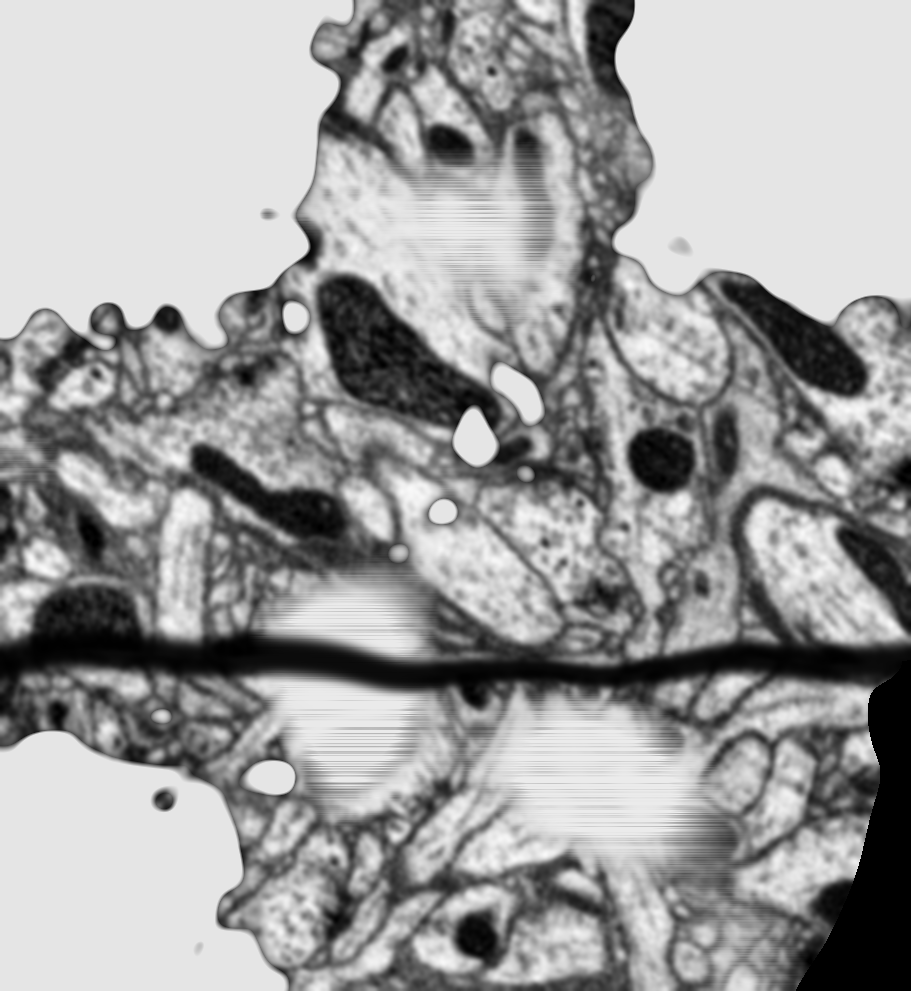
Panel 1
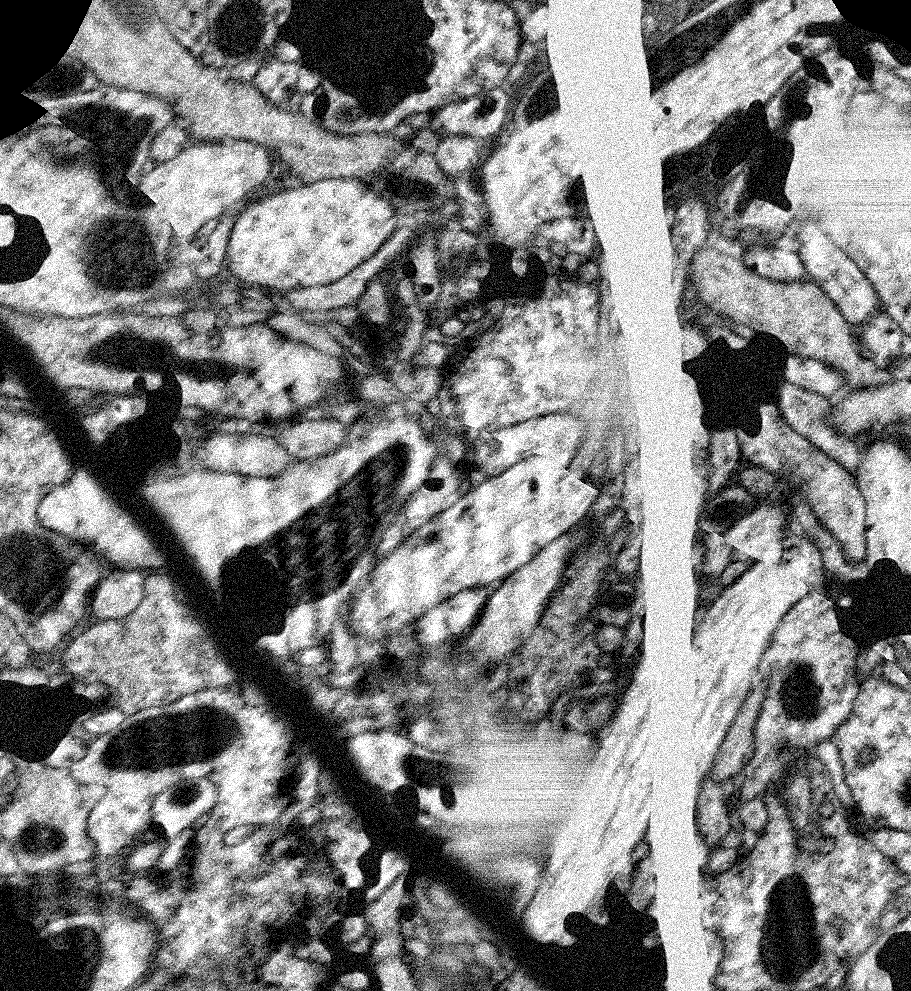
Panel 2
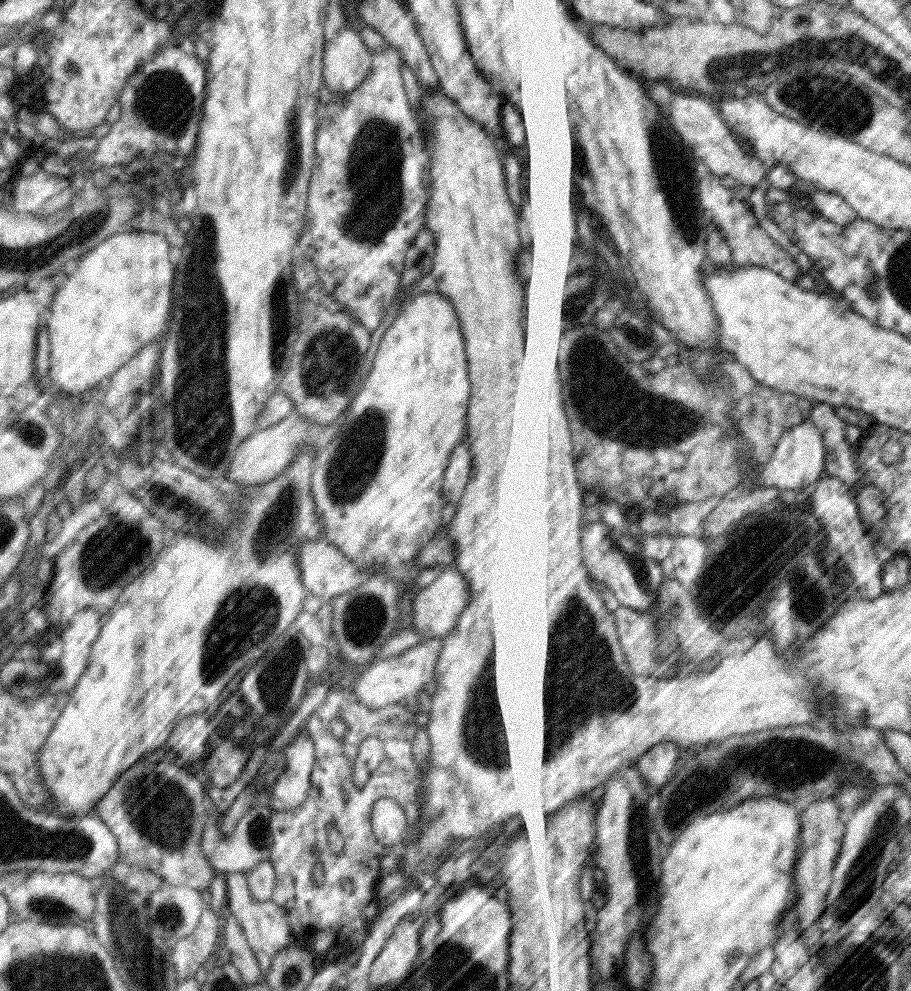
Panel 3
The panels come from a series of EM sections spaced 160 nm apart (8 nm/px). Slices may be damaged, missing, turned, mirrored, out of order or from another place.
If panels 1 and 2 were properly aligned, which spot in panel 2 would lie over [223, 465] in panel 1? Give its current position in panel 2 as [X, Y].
[375, 741]

